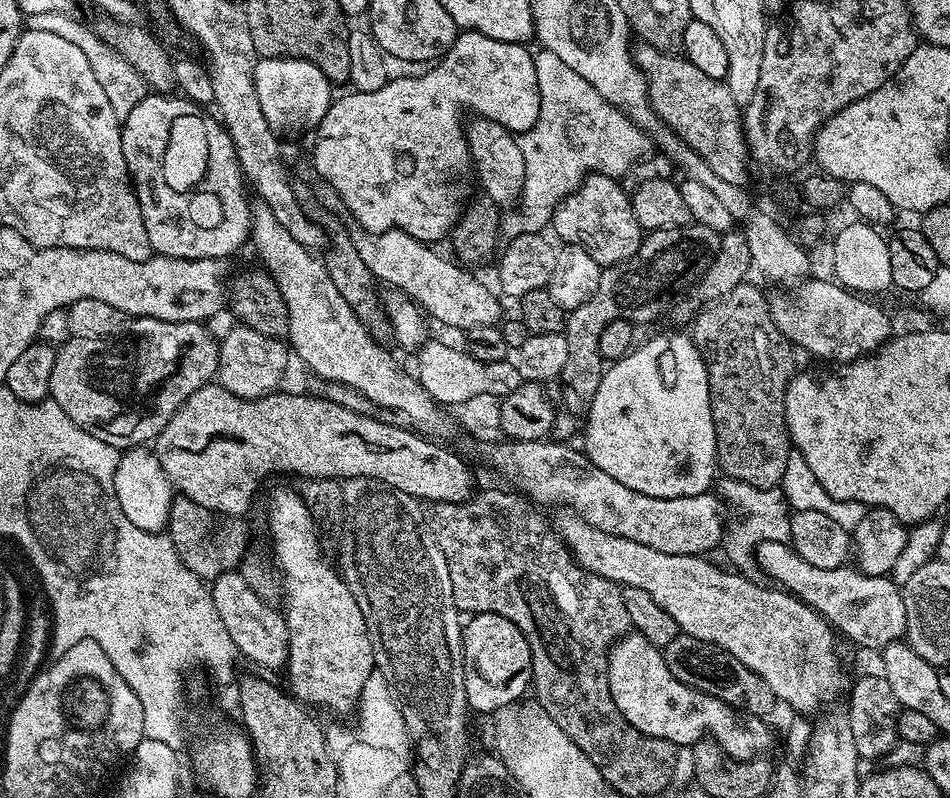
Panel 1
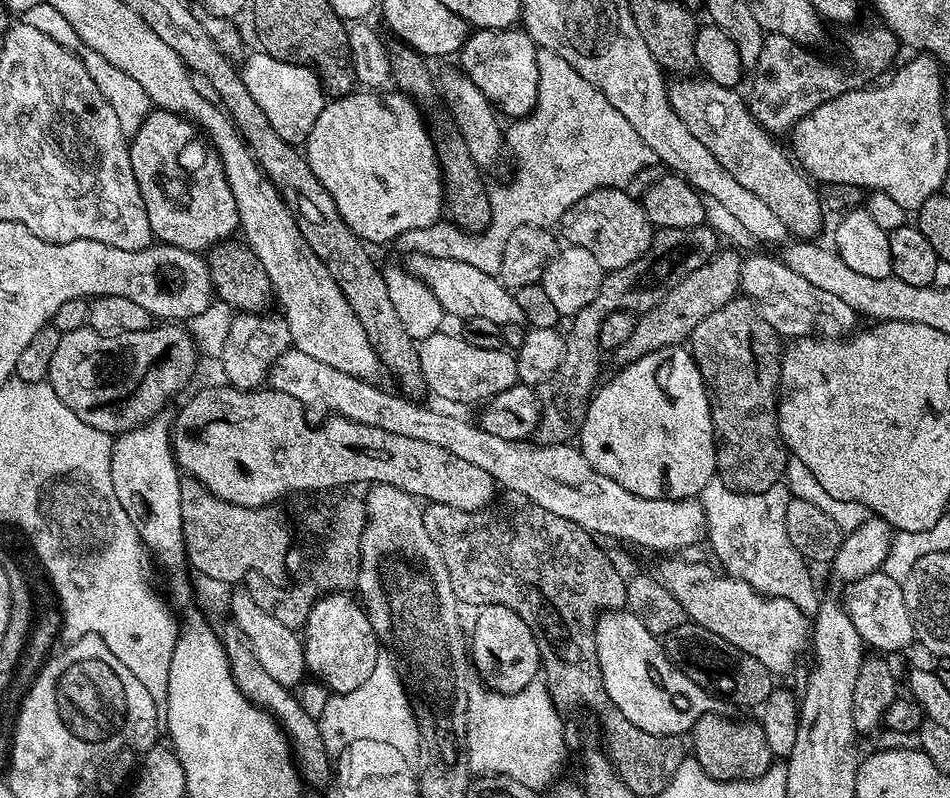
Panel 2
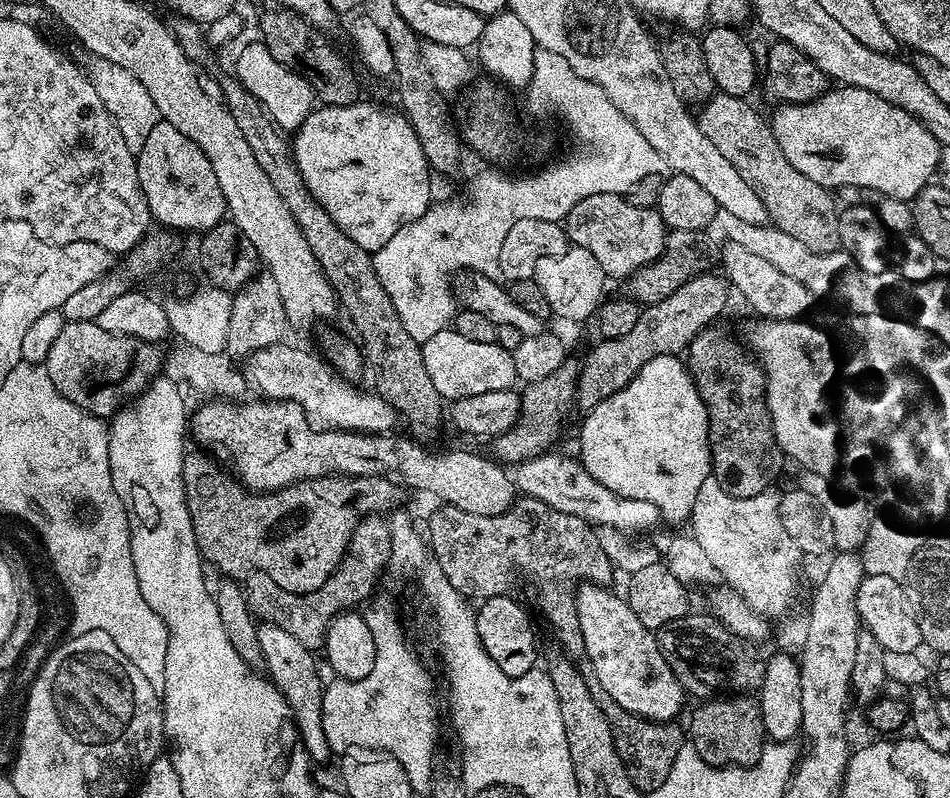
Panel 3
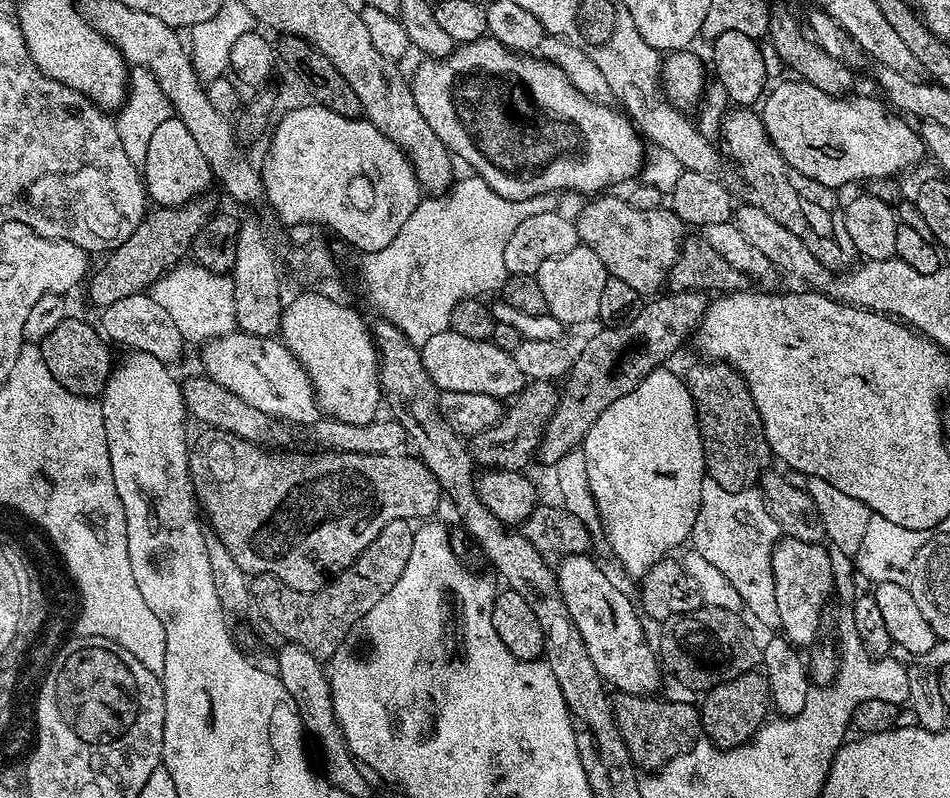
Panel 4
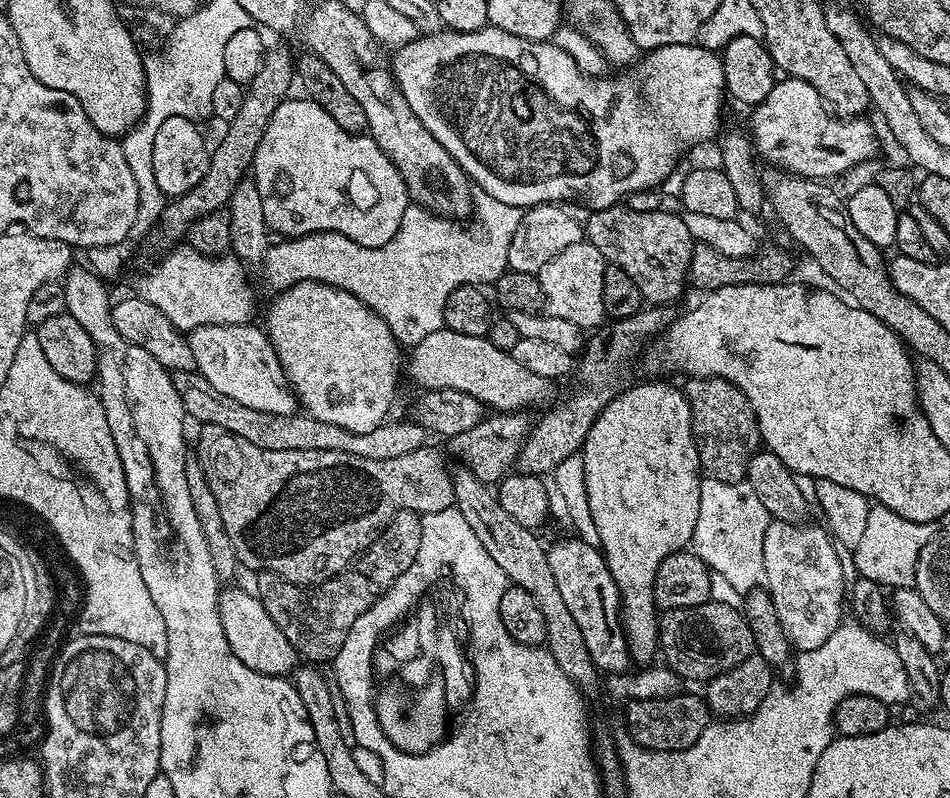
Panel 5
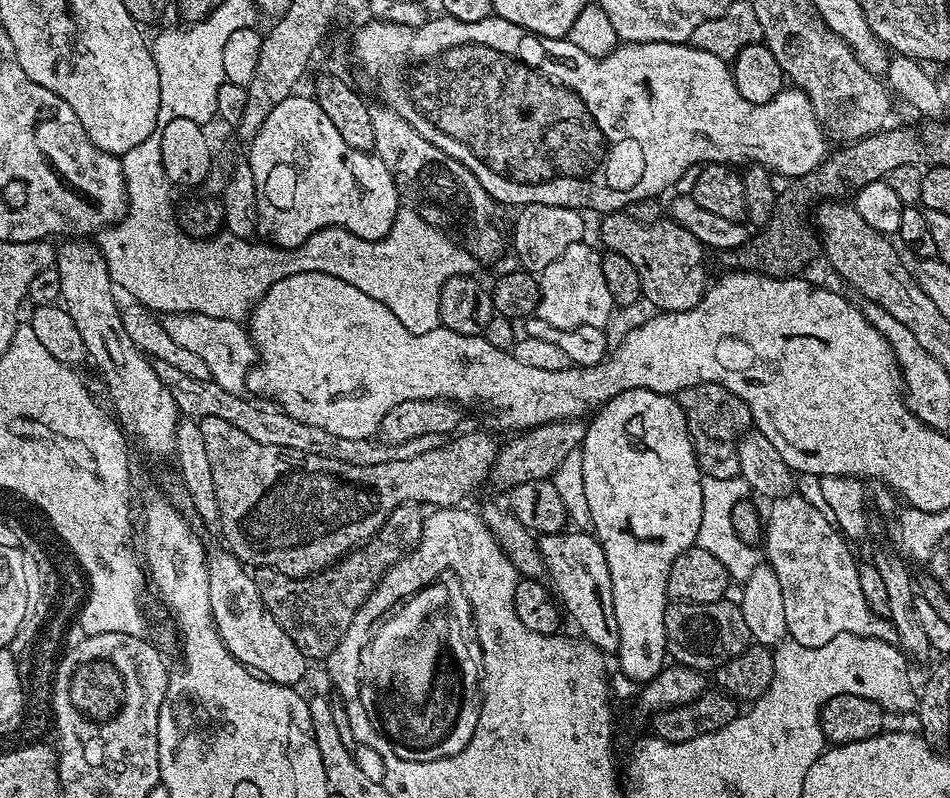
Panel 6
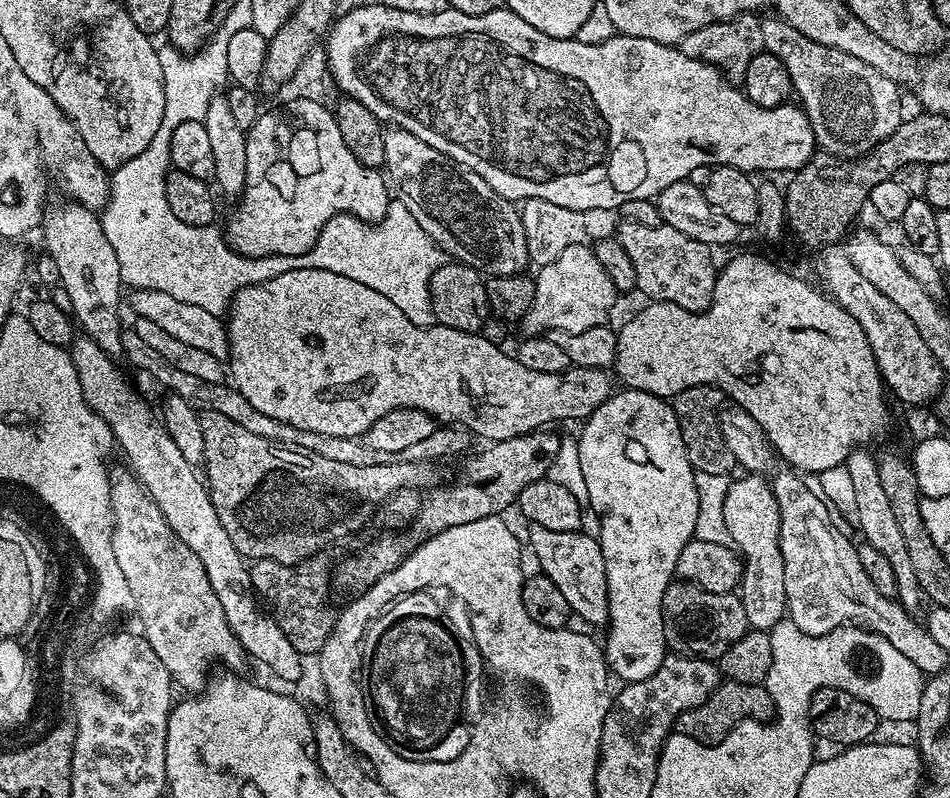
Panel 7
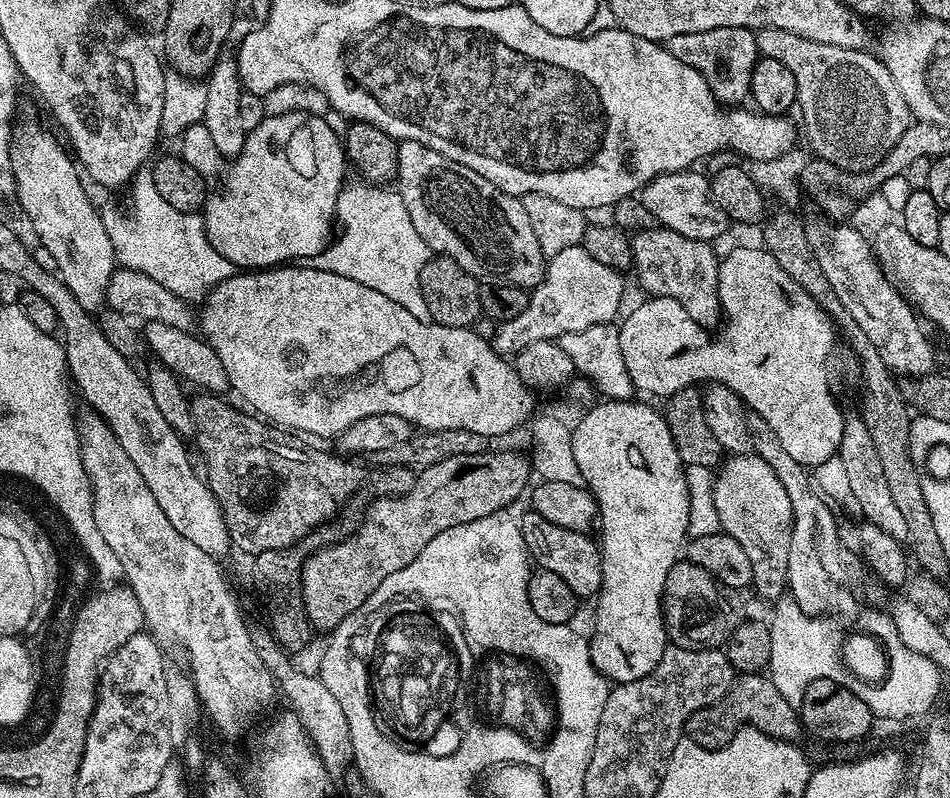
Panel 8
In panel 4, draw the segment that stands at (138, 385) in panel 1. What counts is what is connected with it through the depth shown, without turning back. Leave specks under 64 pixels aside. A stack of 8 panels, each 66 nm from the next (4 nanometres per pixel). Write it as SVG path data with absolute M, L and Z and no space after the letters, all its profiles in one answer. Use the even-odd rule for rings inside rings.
M64 319L44 340L41 340L38 347L46 367L50 369L50 374L58 378L63 388L79 396L96 398L108 385L108 376L112 373L114 359L112 360L113 349L109 341L93 325L92 328L84 320Z

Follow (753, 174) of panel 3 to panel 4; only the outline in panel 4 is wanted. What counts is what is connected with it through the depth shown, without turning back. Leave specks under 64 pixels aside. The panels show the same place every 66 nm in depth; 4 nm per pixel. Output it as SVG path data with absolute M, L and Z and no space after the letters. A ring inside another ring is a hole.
M736 106L724 115L722 144L728 147L730 155L740 167L740 176L746 187L752 191L751 199L774 222L782 222L790 234L794 234L818 258L825 268L848 270L857 263L858 253L852 238L847 233L842 215L841 201L836 201L837 193L833 189L798 174L782 154L772 144L766 134L763 115L748 106Z

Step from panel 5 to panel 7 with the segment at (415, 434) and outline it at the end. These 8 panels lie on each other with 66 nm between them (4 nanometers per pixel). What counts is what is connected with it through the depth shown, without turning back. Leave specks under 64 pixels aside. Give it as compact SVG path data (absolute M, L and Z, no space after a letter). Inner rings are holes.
M134 330L121 331L120 341L122 342L123 359L128 359L134 367L164 386L165 391L184 398L197 411L224 414L240 426L245 427L246 430L253 431L259 437L283 444L285 447L294 447L301 451L316 453L320 457L333 459L334 462L343 462L352 466L396 465L402 462L410 462L411 464L437 462L436 460L450 458L464 451L471 442L474 442L474 437L467 428L442 424L436 427L429 437L417 441L416 444L409 445L406 449L398 450L395 453L387 453L386 450L375 449L368 441L357 437L338 438L334 435L318 434L317 431L300 430L296 426L290 426L289 423L281 422L276 418L269 418L266 414L254 410L250 406L250 402L247 402L246 398L242 398L242 394L231 385L205 382L202 378L183 373L177 367L172 367L170 362L162 357L162 354L156 353L151 346L146 346L146 342L142 342L142 338L138 338L138 334Z

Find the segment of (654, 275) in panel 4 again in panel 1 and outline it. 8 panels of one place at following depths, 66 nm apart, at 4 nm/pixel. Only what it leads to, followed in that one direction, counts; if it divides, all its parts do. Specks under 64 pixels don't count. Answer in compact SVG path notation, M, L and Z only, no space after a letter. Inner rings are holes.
M593 172L585 176L584 181L558 205L552 214L550 228L551 231L556 231L555 239L557 241L559 241L558 239L564 240L560 242L565 245L573 244L586 250L586 254L590 254L590 258L594 258L594 262L598 262L602 266L617 264L635 256L642 239L642 229L638 218L634 218L629 193L624 191L619 179L604 176L601 172Z

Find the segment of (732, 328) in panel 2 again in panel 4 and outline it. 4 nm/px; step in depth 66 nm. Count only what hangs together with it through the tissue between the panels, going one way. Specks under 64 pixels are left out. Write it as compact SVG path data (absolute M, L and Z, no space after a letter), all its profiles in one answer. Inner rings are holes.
M700 362L689 370L686 383L696 407L696 421L704 447L704 471L723 490L744 491L753 487L773 459L772 448L754 406L748 383L727 362Z

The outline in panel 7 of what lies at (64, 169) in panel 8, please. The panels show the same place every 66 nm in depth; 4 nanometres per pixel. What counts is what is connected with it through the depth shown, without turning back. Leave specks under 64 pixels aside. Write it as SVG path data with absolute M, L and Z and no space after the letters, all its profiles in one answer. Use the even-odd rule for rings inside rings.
M67 202L57 208L49 207L42 221L44 248L58 266L61 274L59 287L70 294L71 315L87 339L93 340L102 351L113 358L122 353L120 334L120 304L122 308L122 281L118 270L118 258L106 242L106 234L100 225L99 215L81 204Z

